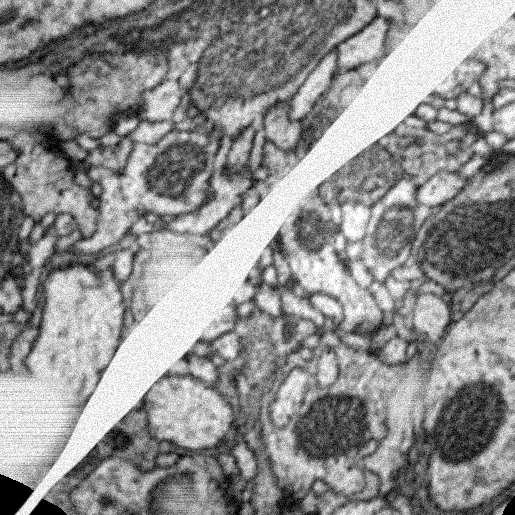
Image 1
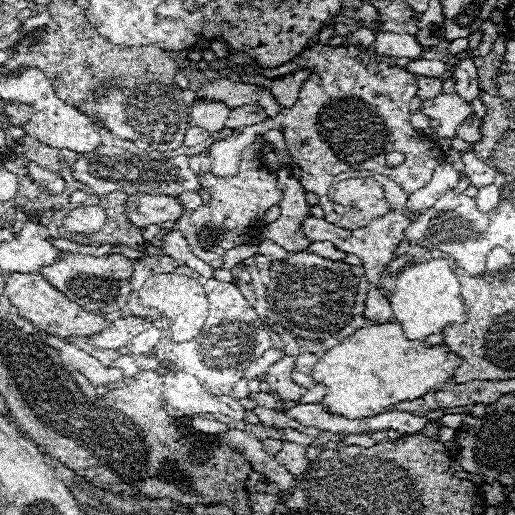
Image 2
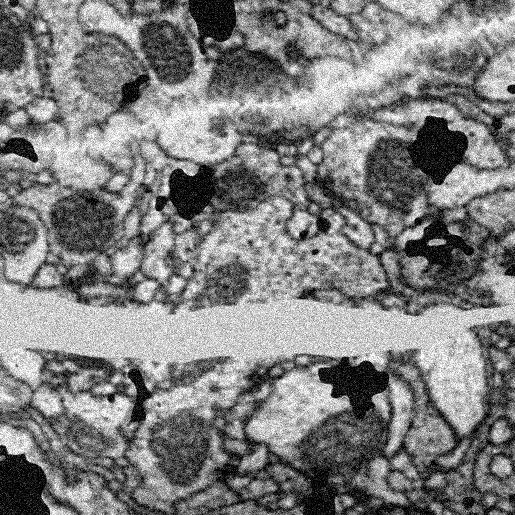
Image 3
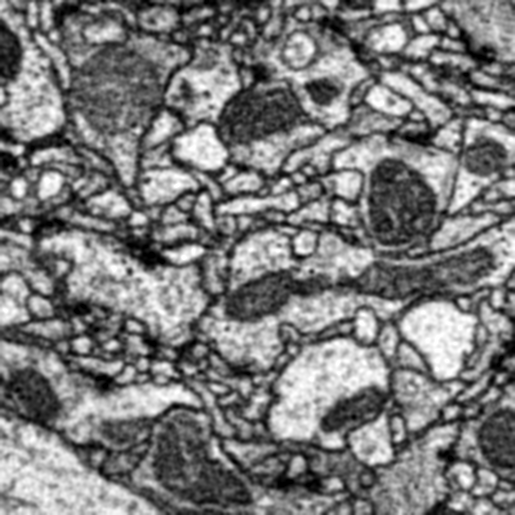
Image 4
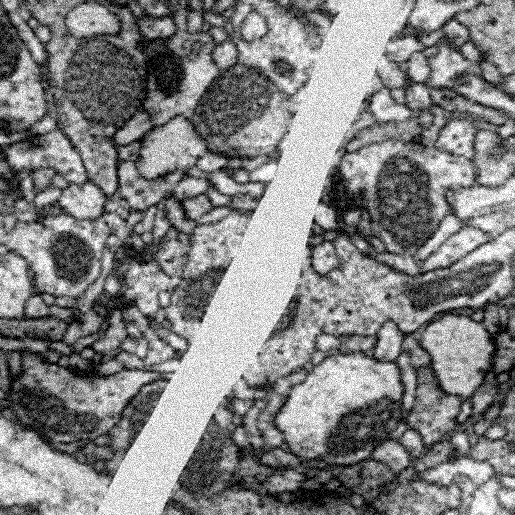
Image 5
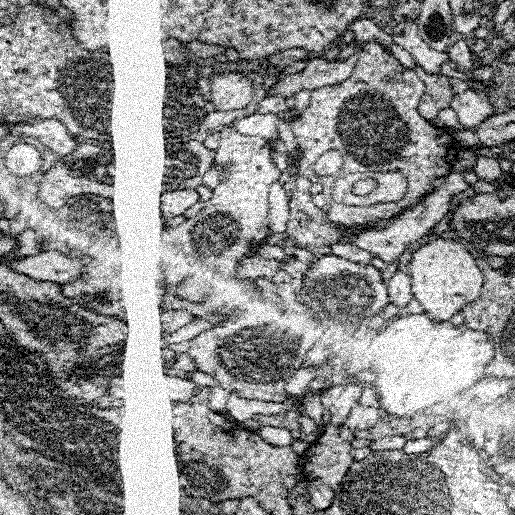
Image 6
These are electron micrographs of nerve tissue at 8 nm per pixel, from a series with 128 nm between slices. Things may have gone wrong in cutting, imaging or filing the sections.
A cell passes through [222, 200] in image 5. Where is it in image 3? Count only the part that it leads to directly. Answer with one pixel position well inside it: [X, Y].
[197, 129]

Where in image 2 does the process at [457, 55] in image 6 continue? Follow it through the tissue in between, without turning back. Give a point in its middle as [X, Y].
[465, 72]

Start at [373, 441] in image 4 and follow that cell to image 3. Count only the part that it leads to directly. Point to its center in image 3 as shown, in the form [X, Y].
[401, 483]

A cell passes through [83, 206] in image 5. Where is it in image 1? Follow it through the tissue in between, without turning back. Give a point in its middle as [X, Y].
[354, 215]

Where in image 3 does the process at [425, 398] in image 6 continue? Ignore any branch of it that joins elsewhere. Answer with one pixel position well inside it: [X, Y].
[321, 416]

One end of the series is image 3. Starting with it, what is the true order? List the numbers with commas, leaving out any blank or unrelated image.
3, 5, 4, 2, 6, 1

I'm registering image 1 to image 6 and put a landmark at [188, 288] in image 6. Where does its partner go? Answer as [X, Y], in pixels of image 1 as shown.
[268, 152]

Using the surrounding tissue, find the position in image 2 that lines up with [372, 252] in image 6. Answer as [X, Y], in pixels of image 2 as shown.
[354, 259]

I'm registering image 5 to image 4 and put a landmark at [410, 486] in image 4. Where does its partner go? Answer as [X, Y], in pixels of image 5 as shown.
[424, 493]

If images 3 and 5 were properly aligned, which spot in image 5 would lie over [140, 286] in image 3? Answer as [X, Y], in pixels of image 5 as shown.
[122, 312]

